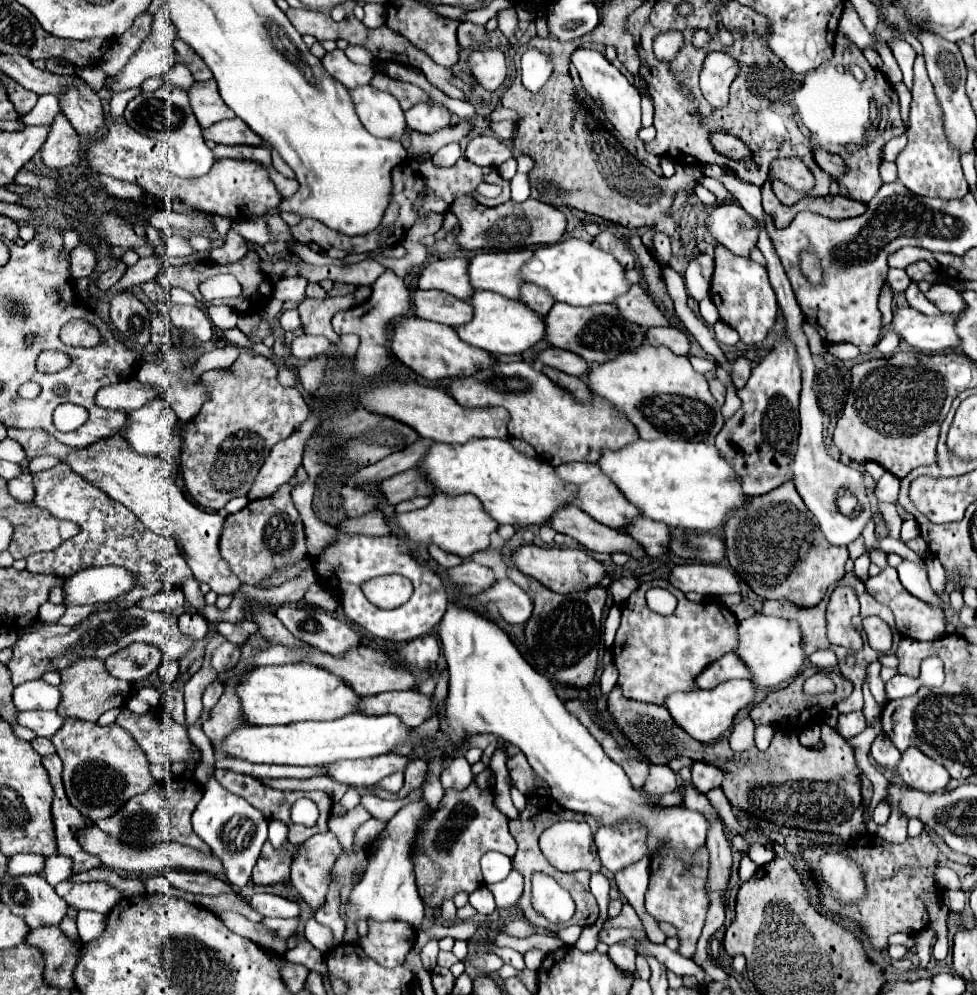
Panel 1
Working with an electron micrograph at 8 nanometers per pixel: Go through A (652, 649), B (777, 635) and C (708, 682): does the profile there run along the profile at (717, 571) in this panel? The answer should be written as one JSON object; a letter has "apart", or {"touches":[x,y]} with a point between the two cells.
{"A":{"touches":[675,586]},"B":"apart","C":"apart"}

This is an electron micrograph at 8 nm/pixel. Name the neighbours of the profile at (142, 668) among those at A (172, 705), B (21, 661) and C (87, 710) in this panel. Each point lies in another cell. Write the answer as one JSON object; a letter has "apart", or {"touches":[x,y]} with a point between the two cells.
{"A":"apart","B":{"touches":[138,642]},"C":{"touches":[116,676]}}

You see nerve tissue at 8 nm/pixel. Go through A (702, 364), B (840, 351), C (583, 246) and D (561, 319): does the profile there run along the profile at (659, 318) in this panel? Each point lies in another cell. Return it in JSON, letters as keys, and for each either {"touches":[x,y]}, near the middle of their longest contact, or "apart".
{"A":"apart","B":"apart","C":{"touches":[624,294]},"D":{"touches":[627,319]}}

